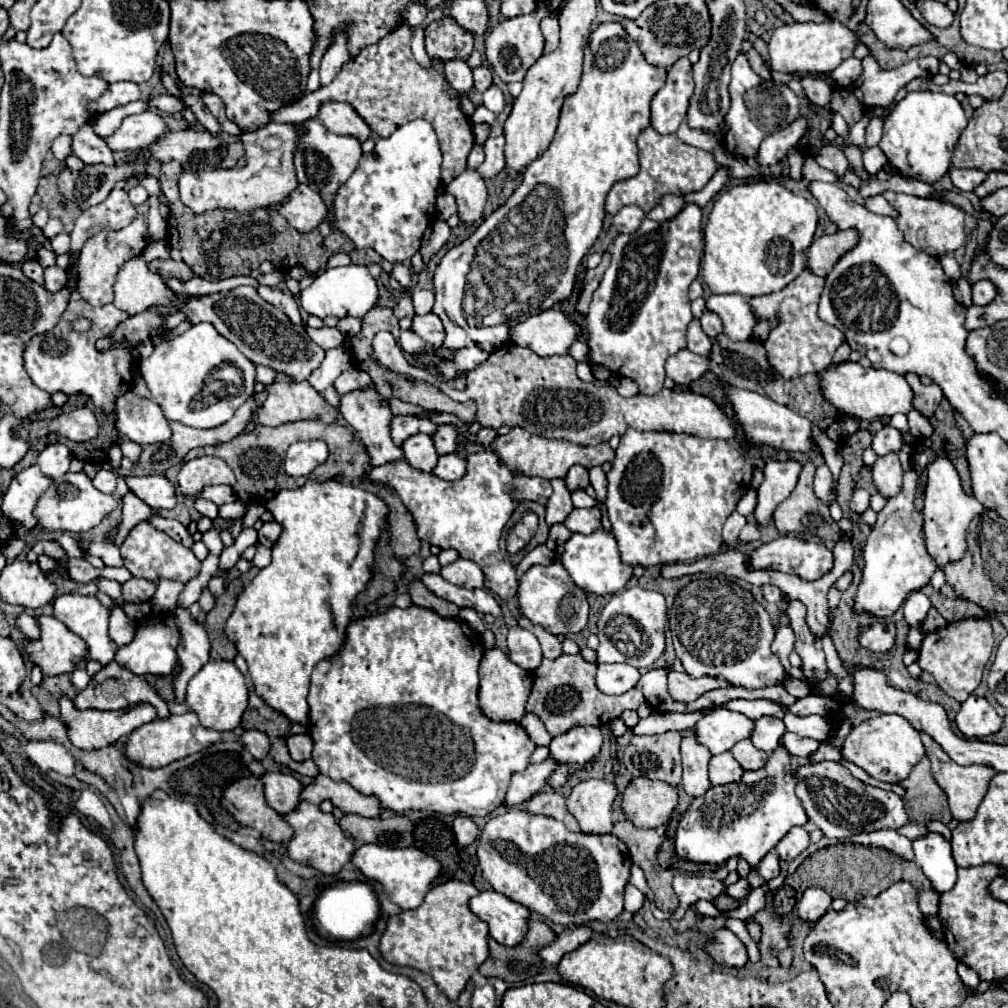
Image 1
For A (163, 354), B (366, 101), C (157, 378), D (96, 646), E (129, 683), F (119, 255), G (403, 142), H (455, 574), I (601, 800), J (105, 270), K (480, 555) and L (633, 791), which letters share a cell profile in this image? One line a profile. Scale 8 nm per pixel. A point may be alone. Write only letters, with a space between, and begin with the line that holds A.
A C
B
D
E
F J
G
H
I
K
L

